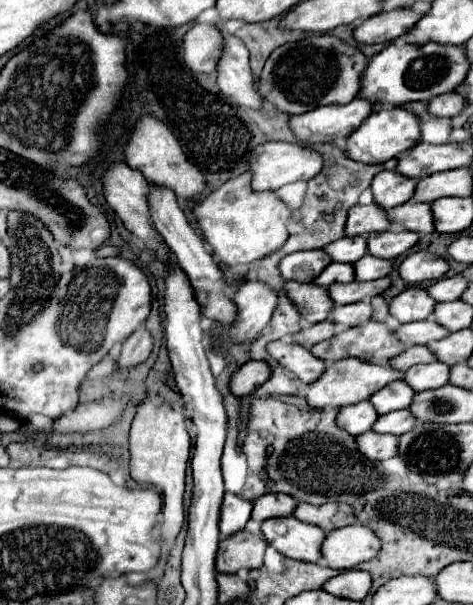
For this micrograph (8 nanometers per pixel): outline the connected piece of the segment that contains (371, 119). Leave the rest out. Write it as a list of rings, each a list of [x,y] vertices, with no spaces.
[[[395,107],[389,111],[379,109],[379,111],[373,111],[363,121],[363,125],[359,125],[359,129],[347,137],[345,157],[353,159],[353,161],[361,161],[361,163],[383,163],[383,161],[389,161],[389,159],[399,157],[401,153],[409,151],[415,143],[419,143],[419,139],[421,139],[419,119],[413,113],[409,113],[401,107]]]

